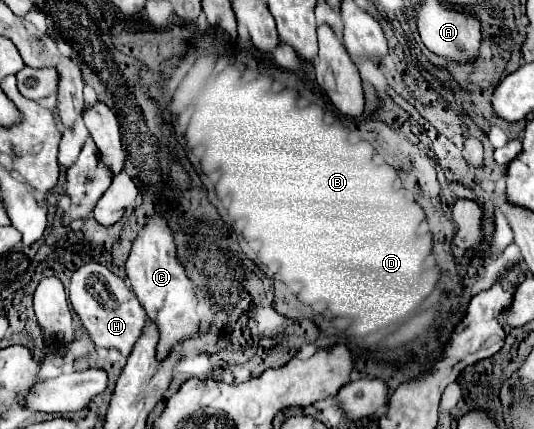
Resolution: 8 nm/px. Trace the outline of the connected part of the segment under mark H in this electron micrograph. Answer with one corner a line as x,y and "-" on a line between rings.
87,263
79,267
69,283
69,301
77,317
81,319
87,335
93,339
99,349
117,349
121,355
129,357
133,345
137,343
143,327
147,323
147,315
135,293
119,279
113,271
109,271
101,263

